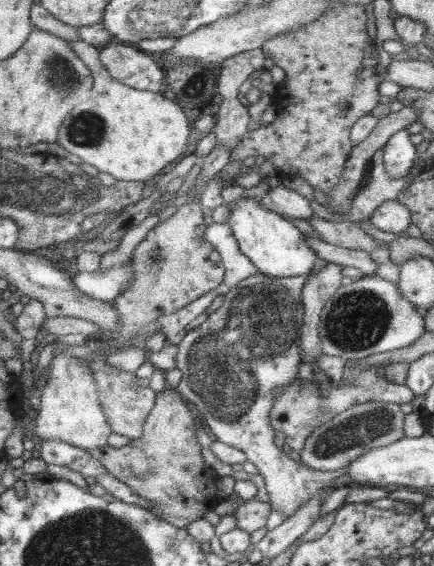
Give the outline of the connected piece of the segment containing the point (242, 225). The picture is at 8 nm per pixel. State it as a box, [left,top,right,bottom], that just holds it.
[228,198,317,277]

